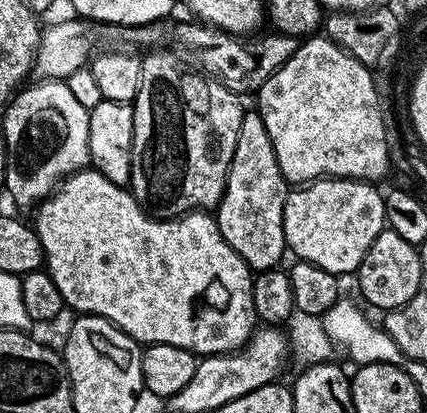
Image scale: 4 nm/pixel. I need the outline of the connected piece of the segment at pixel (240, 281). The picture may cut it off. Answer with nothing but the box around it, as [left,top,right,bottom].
[32,169,256,356]

